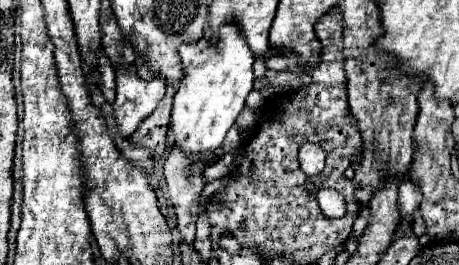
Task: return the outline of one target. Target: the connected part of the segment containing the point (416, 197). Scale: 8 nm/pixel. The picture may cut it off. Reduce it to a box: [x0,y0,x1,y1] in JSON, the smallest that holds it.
[398,180,420,216]

